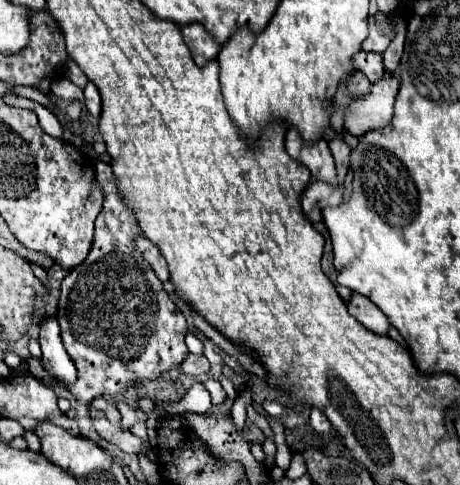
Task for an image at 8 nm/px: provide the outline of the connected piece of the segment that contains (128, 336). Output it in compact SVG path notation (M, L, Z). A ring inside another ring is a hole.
M96 162L94 168L96 168L96 180L104 192L104 208L94 224L94 244L86 260L78 268L70 270L62 280L62 292L58 300L62 342L70 360L76 364L78 370L76 382L66 388L82 404L90 404L96 398L110 400L116 398L118 394L124 394L136 382L156 380L160 378L162 372L180 366L188 356L188 348L184 344L184 336L188 334L186 318L170 300L170 296L164 292L162 282L156 278L150 264L146 264L146 260L142 260L140 252L134 248L134 236L140 234L140 228L134 220L134 214L124 206L120 206L120 202L114 202L120 200L120 196L112 168L106 162ZM108 212L114 212L116 216L108 218Z

